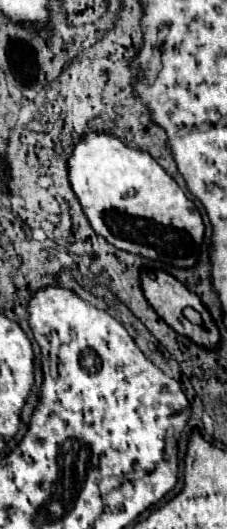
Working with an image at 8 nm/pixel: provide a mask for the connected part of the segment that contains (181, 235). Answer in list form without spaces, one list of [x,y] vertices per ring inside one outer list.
[[[89,131],[75,145],[67,159],[69,183],[77,195],[83,213],[87,215],[93,231],[105,237],[111,245],[123,251],[131,251],[149,259],[161,259],[165,265],[191,267],[197,263],[199,243],[203,241],[203,221],[193,205],[181,191],[181,187],[161,169],[161,165],[145,151],[127,147],[115,135]]]

